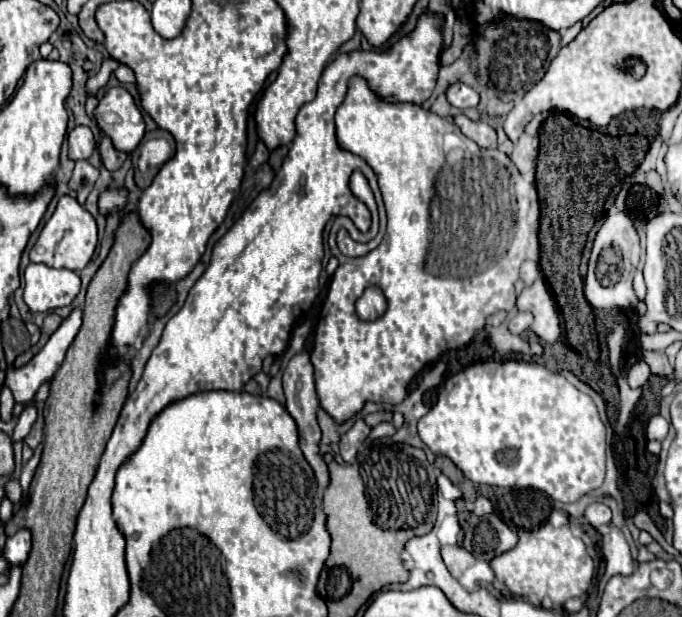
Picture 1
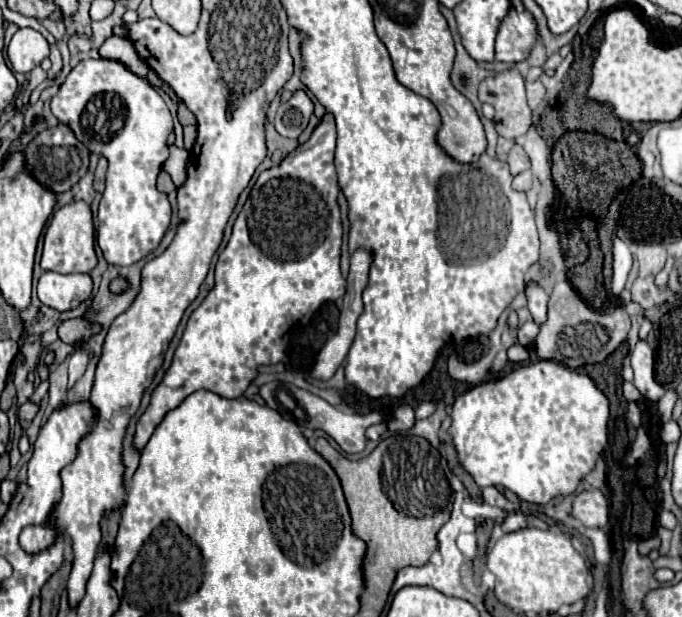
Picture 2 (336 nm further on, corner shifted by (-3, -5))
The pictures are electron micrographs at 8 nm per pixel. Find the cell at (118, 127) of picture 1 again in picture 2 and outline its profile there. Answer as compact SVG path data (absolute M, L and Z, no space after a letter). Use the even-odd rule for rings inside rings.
M103 58L83 60L69 72L57 96L51 100L51 112L57 116L59 122L67 124L91 152L101 154L109 160L105 192L101 196L99 214L97 214L99 220L97 244L105 260L117 266L129 266L141 260L145 254L149 254L159 246L171 220L169 200L163 192L155 188L155 180L161 170L161 164L169 156L167 138L173 132L173 120L163 98L151 88L149 82L129 72L121 62L103 60Z

